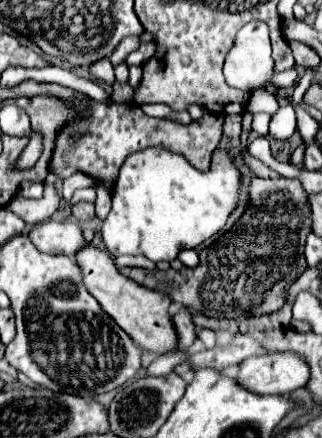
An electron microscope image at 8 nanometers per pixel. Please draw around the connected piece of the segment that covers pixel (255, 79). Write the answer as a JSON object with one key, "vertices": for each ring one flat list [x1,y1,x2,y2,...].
{"vertices":[[249,22,238,32,235,43,224,61,223,75,227,84,235,88,259,88,267,80,273,80,275,84,279,84,279,88,291,88,297,80,295,68,283,74,271,74,271,42,267,24,263,22]]}

